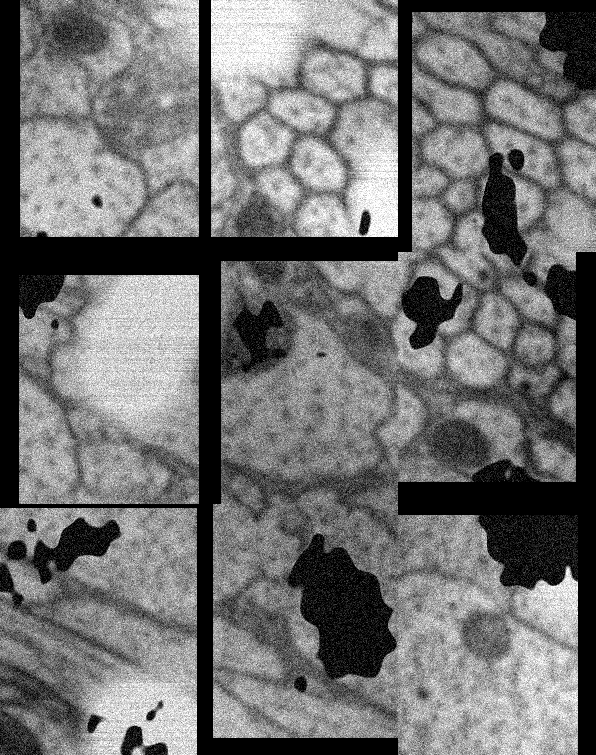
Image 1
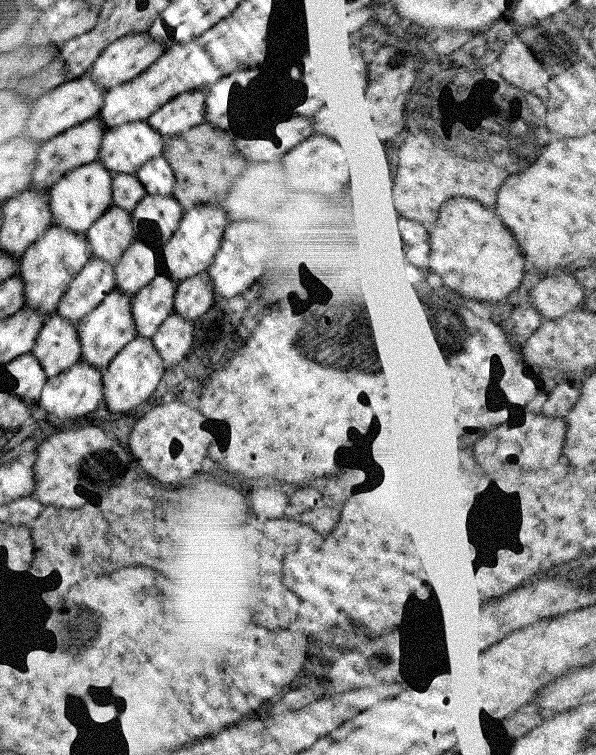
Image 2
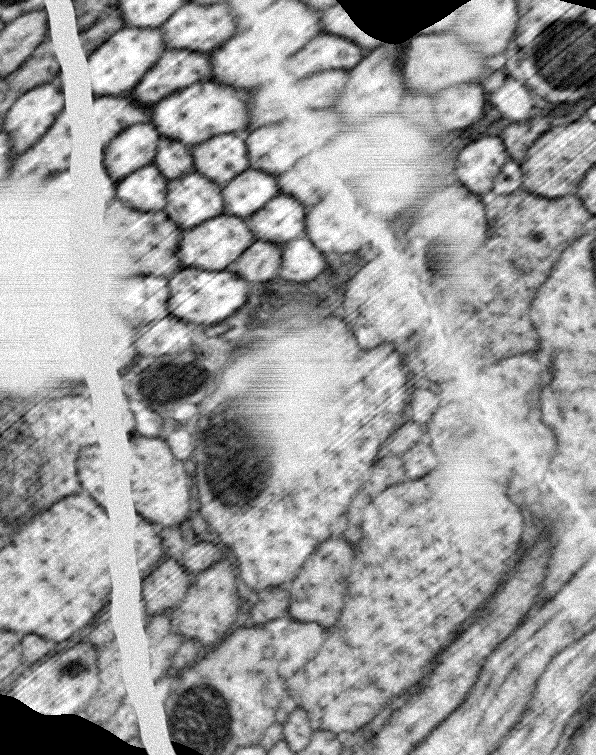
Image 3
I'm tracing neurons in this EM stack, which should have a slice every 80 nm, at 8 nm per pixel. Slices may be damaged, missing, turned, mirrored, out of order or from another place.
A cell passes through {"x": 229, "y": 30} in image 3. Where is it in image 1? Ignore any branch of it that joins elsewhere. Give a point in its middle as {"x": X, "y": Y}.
{"x": 587, "y": 173}

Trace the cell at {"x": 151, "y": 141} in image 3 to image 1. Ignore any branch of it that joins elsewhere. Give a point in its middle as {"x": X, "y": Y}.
{"x": 460, "y": 153}

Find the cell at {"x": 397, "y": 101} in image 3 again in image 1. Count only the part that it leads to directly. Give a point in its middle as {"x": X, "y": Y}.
{"x": 537, "y": 306}

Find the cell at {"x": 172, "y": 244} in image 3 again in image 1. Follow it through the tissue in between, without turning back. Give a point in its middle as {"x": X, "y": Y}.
{"x": 372, "y": 138}

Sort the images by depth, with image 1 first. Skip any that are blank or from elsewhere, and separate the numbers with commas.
1, 2, 3

